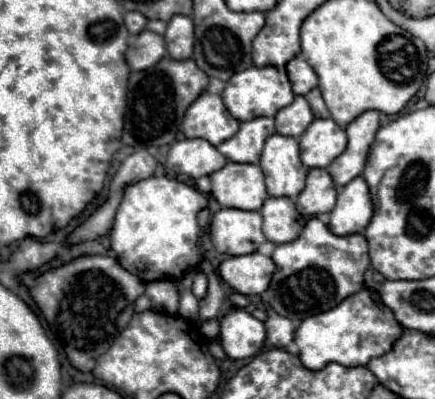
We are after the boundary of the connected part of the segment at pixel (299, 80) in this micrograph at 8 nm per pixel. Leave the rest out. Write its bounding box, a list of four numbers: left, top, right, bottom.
[287,57,317,95]

